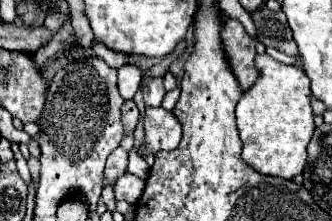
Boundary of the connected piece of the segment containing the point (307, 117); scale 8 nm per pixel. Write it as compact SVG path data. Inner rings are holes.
M263 54L255 58L259 78L237 104L237 128L243 140L243 160L257 172L293 180L305 168L307 144L313 136L309 78L299 66L287 66Z

